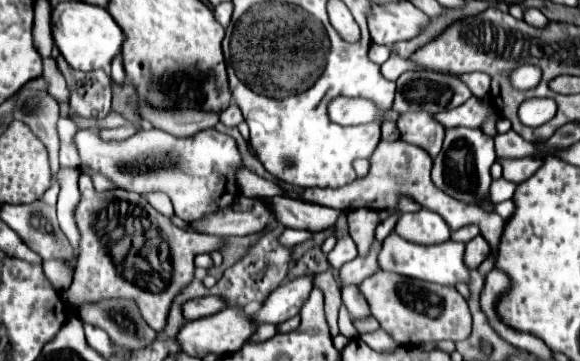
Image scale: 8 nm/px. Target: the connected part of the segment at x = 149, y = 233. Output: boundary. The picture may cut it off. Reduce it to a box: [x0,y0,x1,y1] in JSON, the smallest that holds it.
[69,174,217,332]

